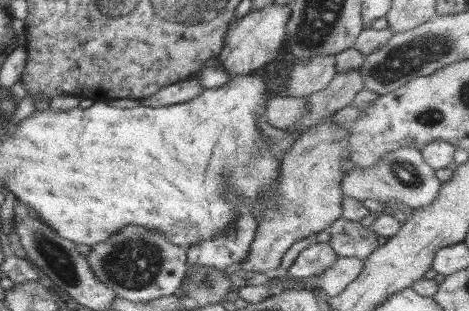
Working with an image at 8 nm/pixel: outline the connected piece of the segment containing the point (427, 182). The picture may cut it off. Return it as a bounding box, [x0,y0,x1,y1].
[341,147,442,209]

